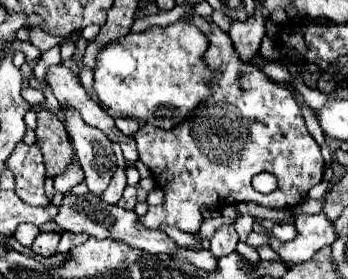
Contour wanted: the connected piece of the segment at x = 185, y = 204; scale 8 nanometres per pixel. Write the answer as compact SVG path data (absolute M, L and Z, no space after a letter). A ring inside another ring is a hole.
M191 17L189 23L197 25L211 41L205 63L215 73L213 95L175 129L165 131L147 123L133 135L139 159L153 171L153 179L165 193L163 205L149 207L149 211L139 217L139 223L149 229L173 225L183 233L197 233L203 221L203 205L209 209L229 205L229 201L253 201L271 209L299 205L309 189L321 183L323 157L317 141L305 127L295 95L253 65L241 63L229 35L215 23L203 17ZM261 171L273 173L279 181L279 187L271 193L273 197L255 193L251 187L251 177Z

